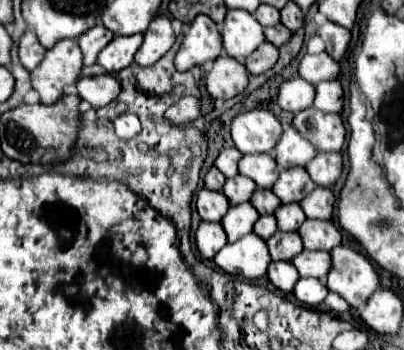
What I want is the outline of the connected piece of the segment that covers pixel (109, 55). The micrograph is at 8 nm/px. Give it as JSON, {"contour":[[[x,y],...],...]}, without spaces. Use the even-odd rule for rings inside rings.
{"contour":[[[133,34],[129,38],[113,38],[97,56],[97,64],[103,66],[109,74],[115,74],[123,68],[127,68],[133,62],[133,56],[137,48],[141,46],[143,36]]]}

